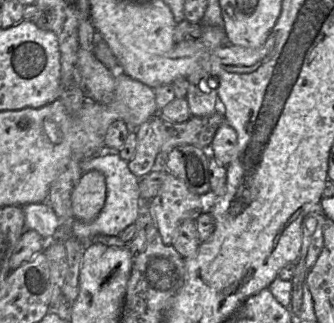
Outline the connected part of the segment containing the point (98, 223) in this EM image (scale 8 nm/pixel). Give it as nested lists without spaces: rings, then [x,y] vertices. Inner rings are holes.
[[[104,148],[100,153],[84,159],[81,162],[81,170],[83,173],[91,170],[102,172],[106,179],[107,195],[104,207],[92,222],[74,221],[71,228],[72,235],[87,245],[92,243],[97,235],[118,236],[128,226],[135,224],[141,205],[140,179],[129,170],[128,162],[122,159],[118,152]]]

